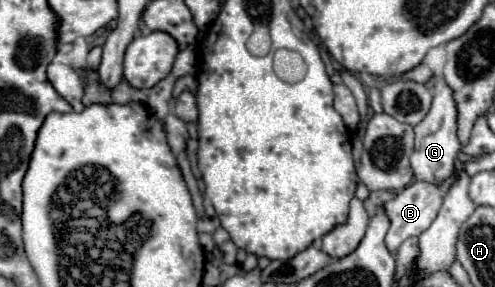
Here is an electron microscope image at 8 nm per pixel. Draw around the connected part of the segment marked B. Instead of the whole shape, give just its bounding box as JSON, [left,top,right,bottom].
[382,174,456,254]

